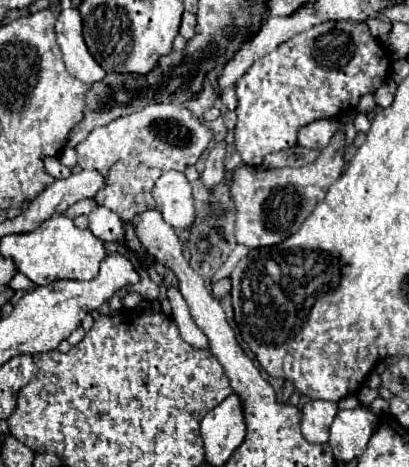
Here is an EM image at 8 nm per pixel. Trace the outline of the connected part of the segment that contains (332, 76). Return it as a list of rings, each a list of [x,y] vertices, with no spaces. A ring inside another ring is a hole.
[[[324,22],[310,30],[304,30],[280,44],[276,50],[256,60],[252,68],[236,84],[236,150],[246,166],[260,166],[262,158],[272,152],[280,152],[296,146],[298,130],[314,120],[334,118],[348,108],[356,108],[360,96],[374,94],[386,80],[390,70],[390,58],[382,44],[370,34],[368,26],[362,22]]]

